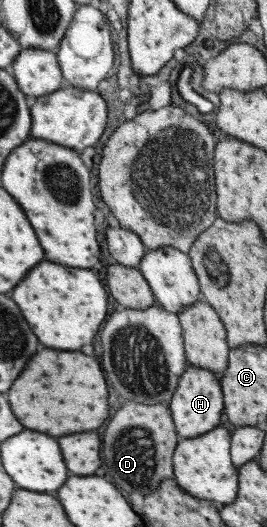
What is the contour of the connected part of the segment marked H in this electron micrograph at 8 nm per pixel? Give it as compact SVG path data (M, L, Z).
M188 364L178 377L178 384L171 394L168 410L178 438L194 438L220 424L223 413L221 386L216 374L210 370Z

